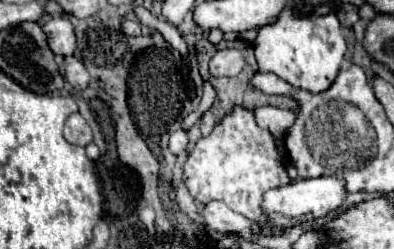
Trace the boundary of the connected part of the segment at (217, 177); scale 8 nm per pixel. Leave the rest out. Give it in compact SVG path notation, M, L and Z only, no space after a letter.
M235 105L207 137L201 137L191 149L183 165L185 187L199 203L225 201L233 211L245 215L257 225L267 225L269 217L263 213L263 193L291 183L287 169L279 153L277 137L259 127L255 121L255 109Z

